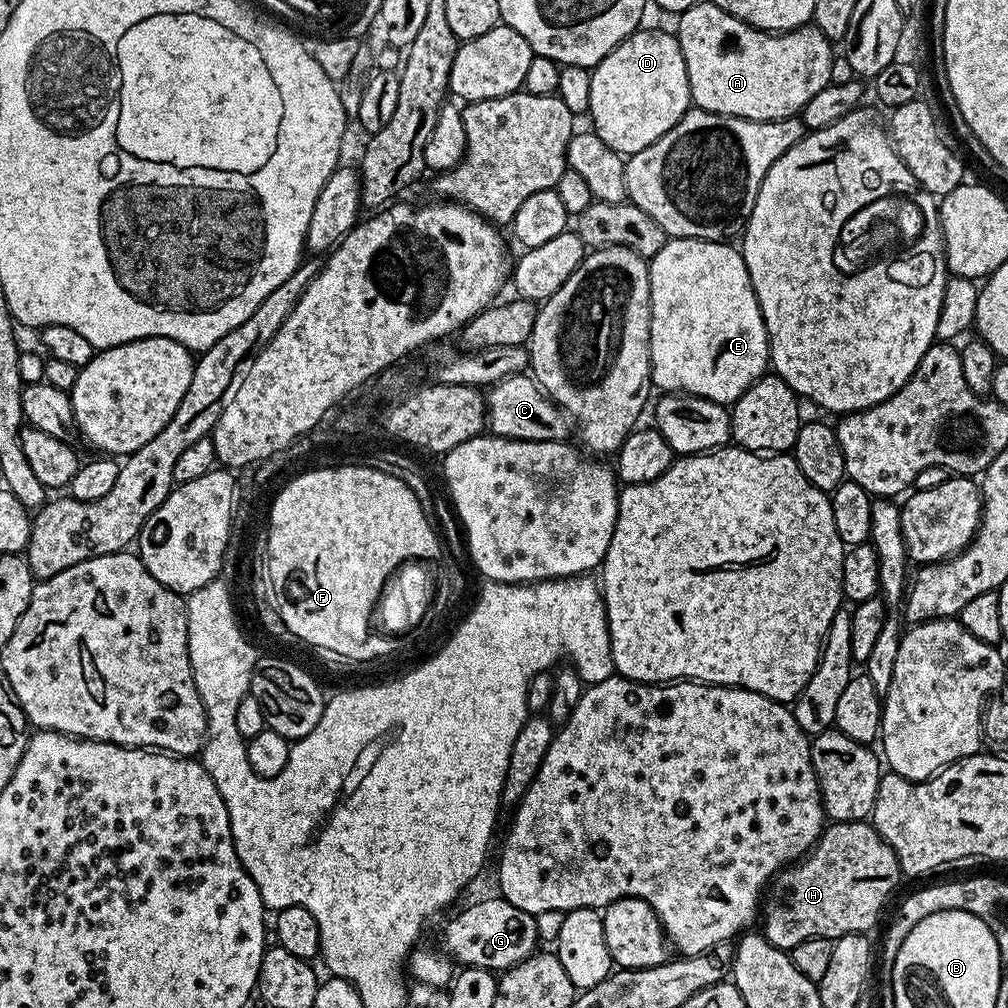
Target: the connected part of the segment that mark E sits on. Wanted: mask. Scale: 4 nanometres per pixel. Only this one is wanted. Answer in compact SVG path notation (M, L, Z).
M672 238L648 260L652 303L650 366L652 383L661 388L661 393L701 396L731 406L769 367L768 335L748 273L748 261L739 247L732 246L718 240Z

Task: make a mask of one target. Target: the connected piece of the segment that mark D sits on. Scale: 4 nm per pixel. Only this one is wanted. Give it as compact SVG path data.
M637 30L629 34L621 44L614 46L602 62L598 62L591 69L590 78L590 106L587 115L592 116L591 131L610 150L620 153L627 158L638 150L646 150L646 146L653 144L666 130L670 130L687 114L692 104L690 82L686 74L686 58L682 58L682 46L675 35L662 33L661 30Z

